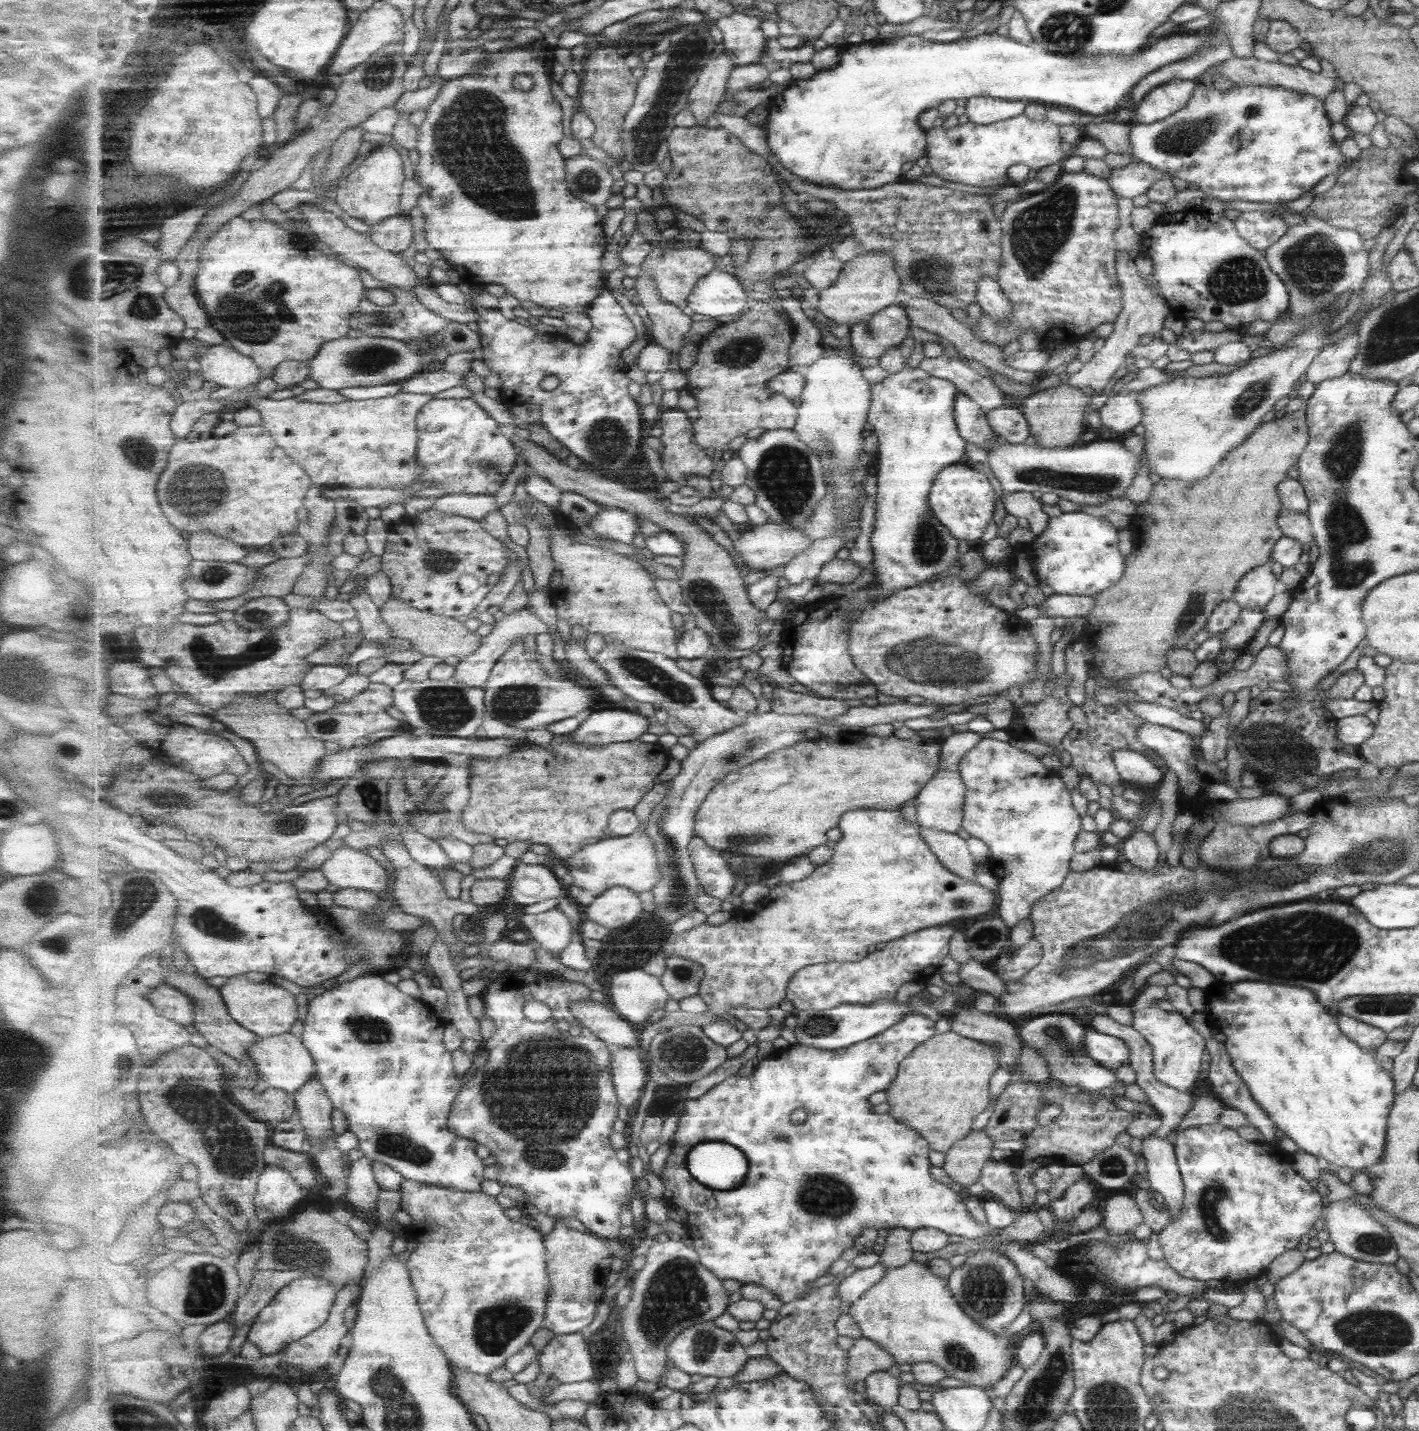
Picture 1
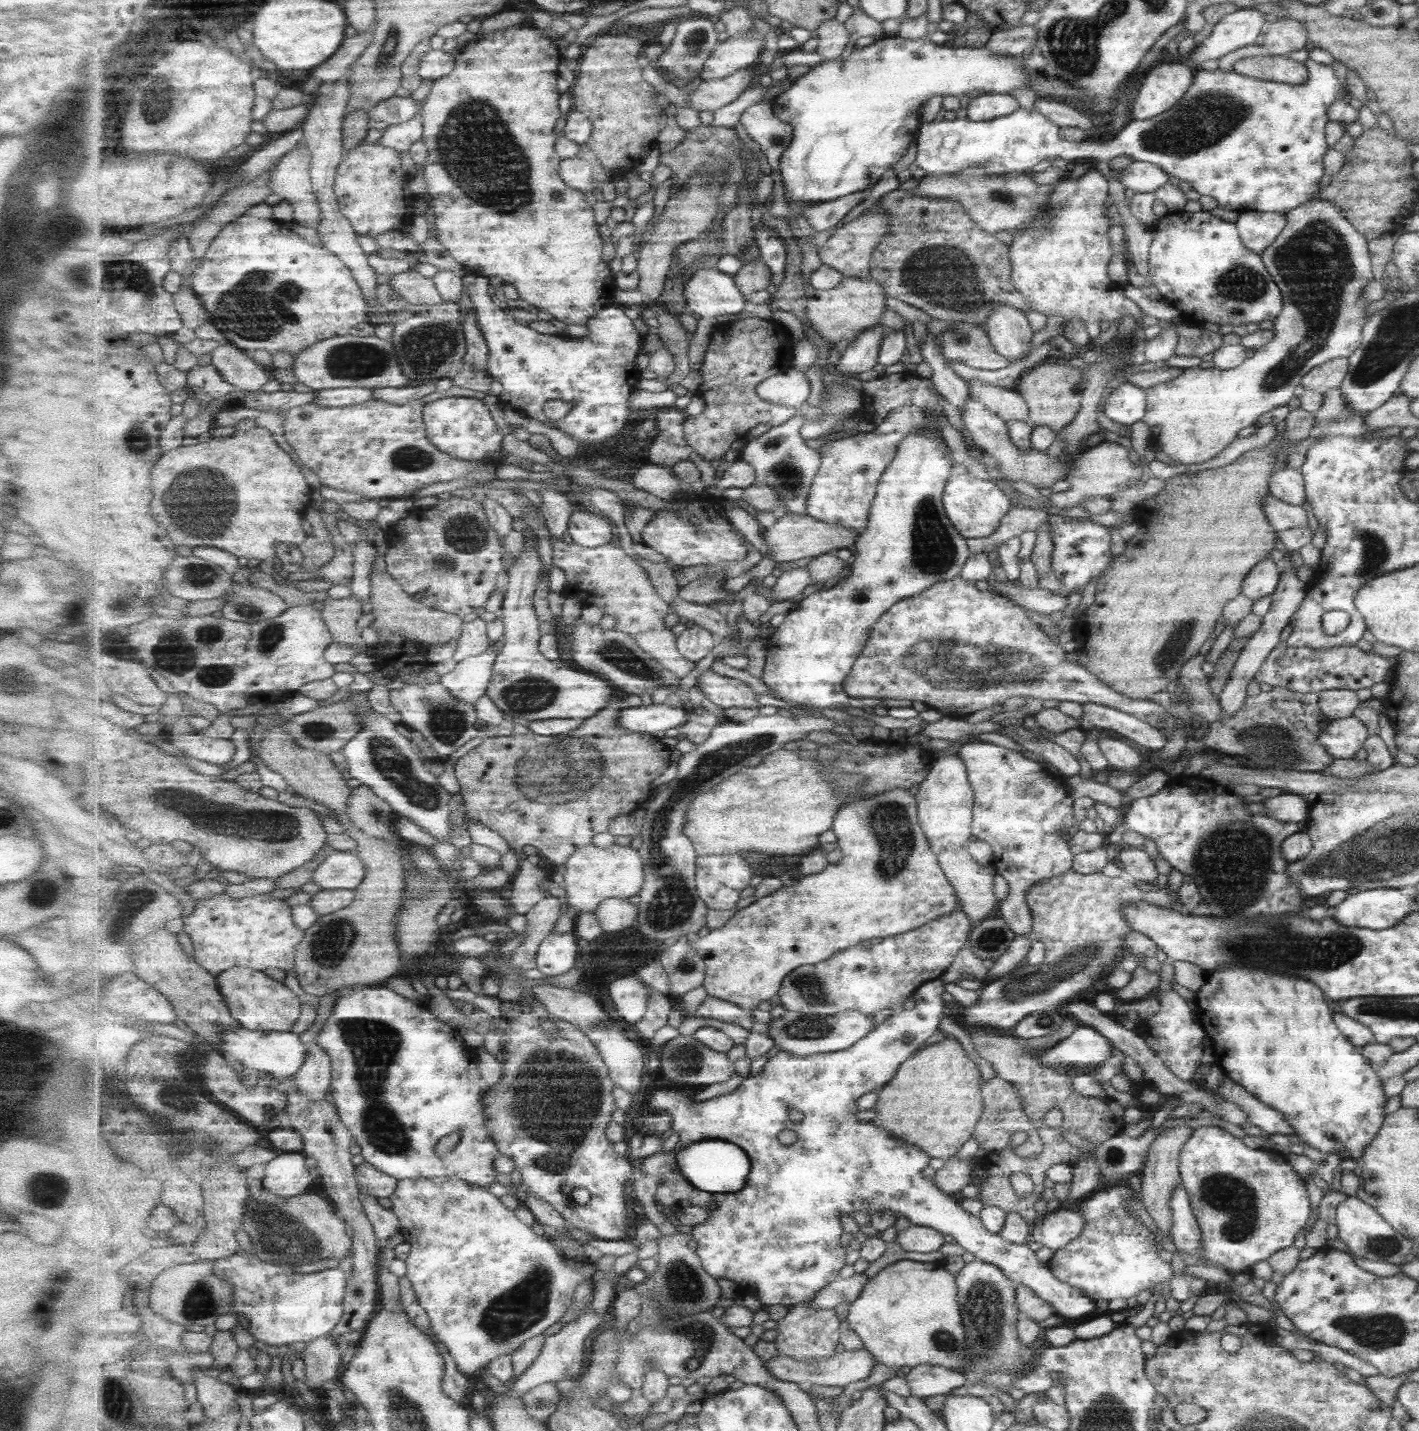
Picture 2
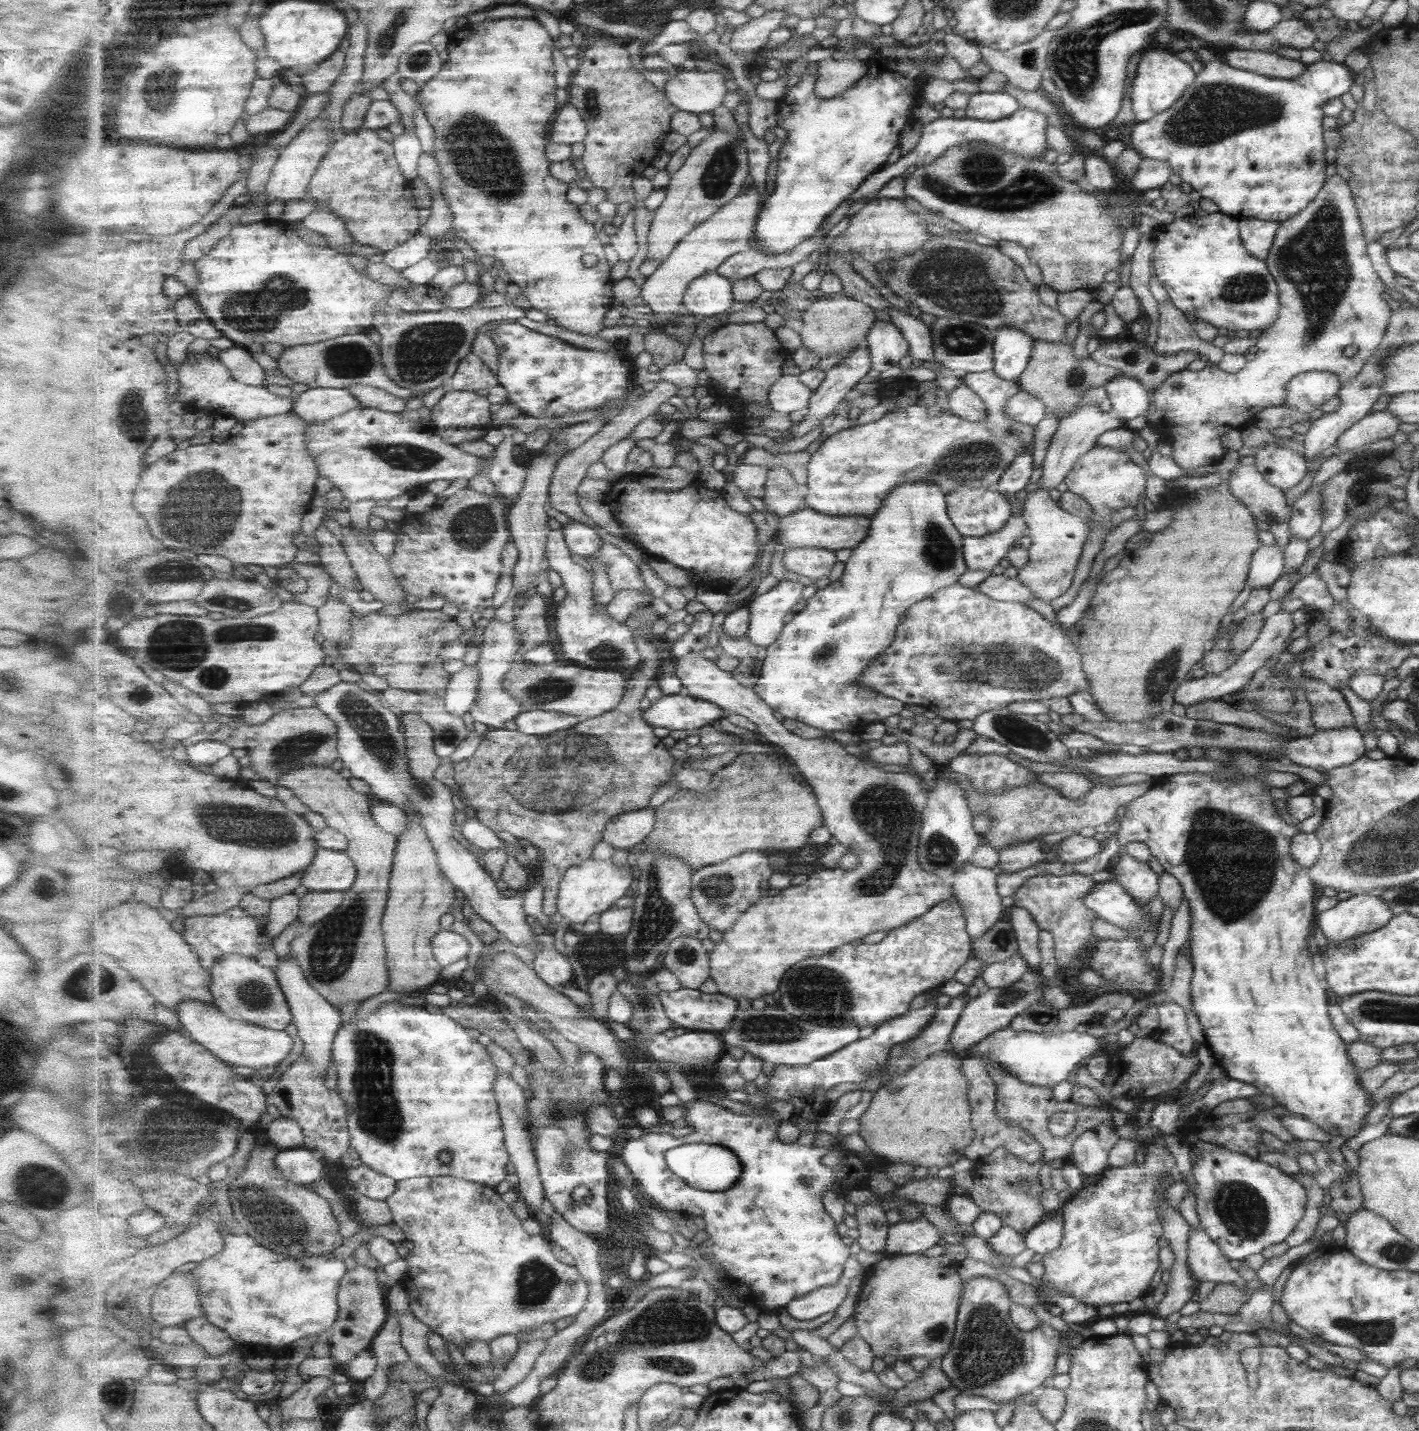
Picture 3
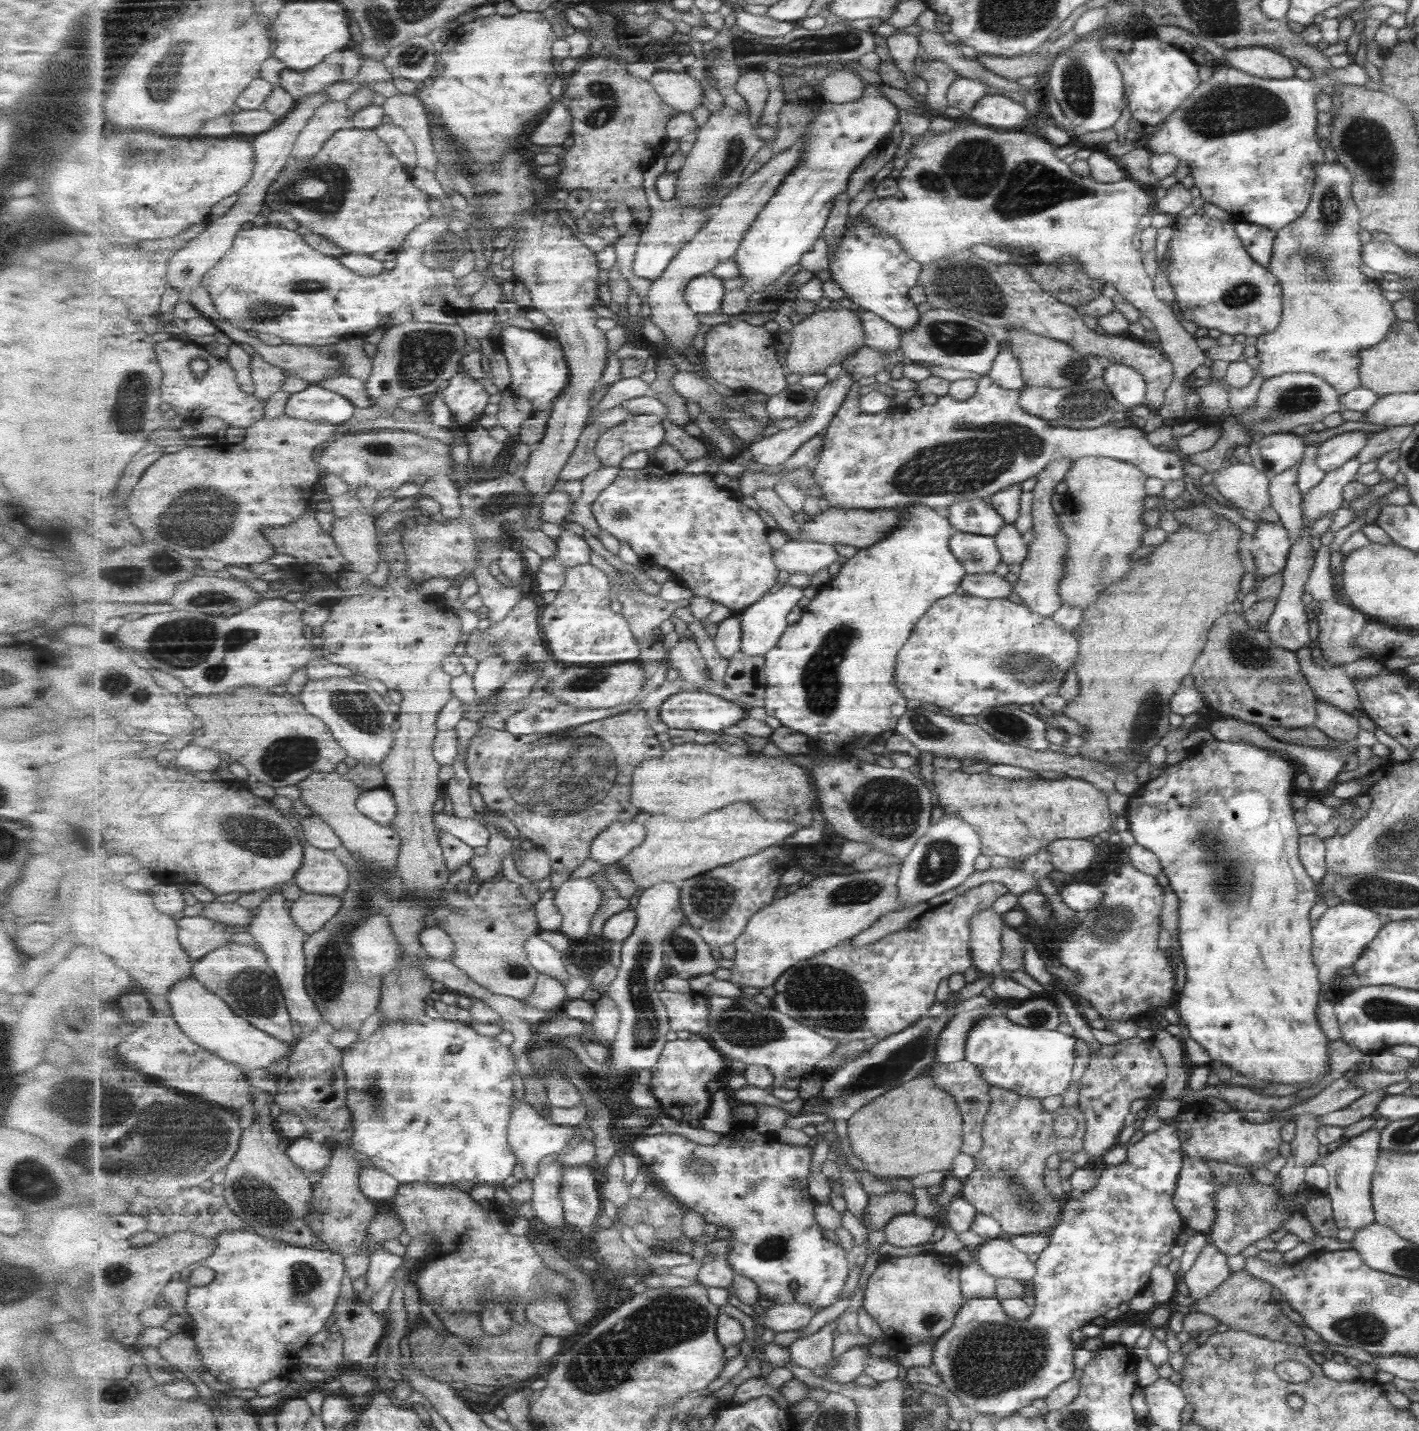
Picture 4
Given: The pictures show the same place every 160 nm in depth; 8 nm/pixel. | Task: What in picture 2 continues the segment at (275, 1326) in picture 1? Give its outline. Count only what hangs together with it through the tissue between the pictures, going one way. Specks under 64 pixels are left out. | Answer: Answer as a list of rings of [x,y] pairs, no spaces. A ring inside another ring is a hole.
[[[250,1251],[214,1261],[216,1273],[233,1286],[235,1313],[244,1316],[254,1339],[269,1346],[304,1345],[327,1336],[344,1314],[348,1274],[336,1265],[326,1265],[321,1272],[303,1273],[296,1266],[269,1264]]]

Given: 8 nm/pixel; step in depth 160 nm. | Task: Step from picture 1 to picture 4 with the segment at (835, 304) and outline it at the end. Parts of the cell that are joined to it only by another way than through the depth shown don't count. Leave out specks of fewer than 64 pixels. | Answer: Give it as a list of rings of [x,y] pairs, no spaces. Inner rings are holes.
[[[838,306],[837,308],[829,307],[820,311],[815,311],[813,315],[802,317],[792,328],[792,343],[787,353],[787,360],[783,362],[787,374],[796,373],[802,376],[809,376],[809,374],[822,373],[827,366],[831,364],[842,364],[852,356],[856,355],[856,352],[866,345],[866,336],[864,325],[861,324],[861,312]]]

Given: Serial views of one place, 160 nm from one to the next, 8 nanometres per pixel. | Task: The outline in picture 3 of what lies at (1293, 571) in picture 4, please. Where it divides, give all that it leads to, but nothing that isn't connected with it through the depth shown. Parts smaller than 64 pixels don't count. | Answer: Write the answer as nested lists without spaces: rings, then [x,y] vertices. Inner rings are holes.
[[[1277,612],[1263,619],[1263,624],[1259,629],[1257,638],[1249,645],[1247,650],[1244,650],[1236,659],[1233,664],[1229,665],[1229,668],[1225,668],[1225,671],[1215,674],[1215,676],[1205,675],[1203,678],[1193,678],[1188,682],[1181,682],[1179,687],[1173,692],[1173,701],[1180,704],[1184,708],[1187,706],[1193,706],[1193,704],[1199,704],[1201,700],[1215,700],[1222,699],[1230,694],[1241,690],[1243,686],[1249,683],[1252,678],[1251,675],[1257,671],[1270,656],[1285,657],[1286,644],[1285,641],[1289,633],[1293,630],[1290,614],[1286,612]]]

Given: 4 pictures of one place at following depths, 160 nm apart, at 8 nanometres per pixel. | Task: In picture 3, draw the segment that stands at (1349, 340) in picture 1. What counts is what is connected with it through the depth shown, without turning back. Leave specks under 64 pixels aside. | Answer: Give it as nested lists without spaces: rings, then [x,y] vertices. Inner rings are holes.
[[[1330,372],[1297,374],[1286,383],[1282,406],[1307,415],[1307,412],[1319,408],[1321,403],[1335,397],[1339,387],[1338,376]]]

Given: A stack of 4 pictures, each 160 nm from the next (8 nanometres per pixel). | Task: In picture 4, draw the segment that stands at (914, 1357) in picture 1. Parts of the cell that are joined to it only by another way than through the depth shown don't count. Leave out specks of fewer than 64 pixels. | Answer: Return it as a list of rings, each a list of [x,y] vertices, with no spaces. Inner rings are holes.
[[[923,1253],[897,1257],[893,1261],[879,1264],[868,1278],[863,1291],[864,1310],[874,1319],[885,1334],[893,1334],[905,1340],[907,1346],[930,1344],[932,1348],[948,1330],[954,1327],[955,1318],[966,1303],[961,1289],[960,1269],[951,1254]]]

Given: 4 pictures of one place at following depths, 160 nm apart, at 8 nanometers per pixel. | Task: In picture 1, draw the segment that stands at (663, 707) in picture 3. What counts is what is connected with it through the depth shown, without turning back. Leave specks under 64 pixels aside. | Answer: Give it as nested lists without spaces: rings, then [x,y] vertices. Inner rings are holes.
[[[605,709],[592,713],[570,736],[577,745],[589,747],[625,743],[638,740],[647,733],[651,721],[654,720],[627,709]]]

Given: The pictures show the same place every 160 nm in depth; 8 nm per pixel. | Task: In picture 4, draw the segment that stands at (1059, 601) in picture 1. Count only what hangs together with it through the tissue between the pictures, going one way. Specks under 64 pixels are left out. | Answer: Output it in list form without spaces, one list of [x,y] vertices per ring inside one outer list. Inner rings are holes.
[[[969,574],[962,580],[960,587],[965,594],[993,600],[1003,598],[1011,594],[1013,585],[1005,581],[1003,577],[991,574]]]

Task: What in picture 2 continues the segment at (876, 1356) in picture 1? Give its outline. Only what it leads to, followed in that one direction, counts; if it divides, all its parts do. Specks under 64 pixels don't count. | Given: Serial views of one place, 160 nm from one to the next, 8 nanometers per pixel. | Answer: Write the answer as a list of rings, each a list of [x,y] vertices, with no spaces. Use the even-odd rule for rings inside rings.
[[[867,1349],[835,1353],[835,1356],[821,1362],[799,1362],[790,1356],[781,1354],[767,1361],[768,1371],[783,1382],[804,1383],[807,1385],[847,1386],[851,1382],[859,1382],[863,1378],[869,1378],[873,1369],[878,1365],[878,1360]]]

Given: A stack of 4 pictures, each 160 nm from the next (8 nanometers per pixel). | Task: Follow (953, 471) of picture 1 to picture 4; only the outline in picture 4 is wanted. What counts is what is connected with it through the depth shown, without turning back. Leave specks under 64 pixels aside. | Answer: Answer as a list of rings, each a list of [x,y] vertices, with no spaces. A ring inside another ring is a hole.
[[[973,497],[949,505],[949,520],[961,532],[993,536],[1004,526],[1004,518],[988,499]]]

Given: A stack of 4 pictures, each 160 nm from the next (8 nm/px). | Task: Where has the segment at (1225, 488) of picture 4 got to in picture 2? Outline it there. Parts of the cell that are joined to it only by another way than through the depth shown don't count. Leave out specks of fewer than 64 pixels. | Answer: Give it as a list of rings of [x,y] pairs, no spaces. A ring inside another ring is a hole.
[[[1270,494],[1262,498],[1262,509],[1268,523],[1276,532],[1301,528],[1307,524],[1307,514],[1302,507],[1285,504]]]

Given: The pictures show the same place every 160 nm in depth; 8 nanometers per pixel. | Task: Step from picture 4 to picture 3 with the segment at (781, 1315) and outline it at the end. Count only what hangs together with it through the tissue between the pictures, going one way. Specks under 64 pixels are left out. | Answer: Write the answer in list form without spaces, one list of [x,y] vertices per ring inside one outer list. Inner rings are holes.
[[[843,1284],[819,1288],[801,1299],[792,1300],[786,1307],[787,1311],[795,1320],[819,1318],[827,1312],[835,1312],[845,1302],[845,1298],[849,1294],[847,1289],[848,1286],[843,1286]]]

